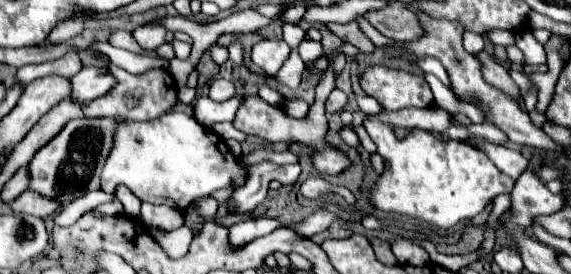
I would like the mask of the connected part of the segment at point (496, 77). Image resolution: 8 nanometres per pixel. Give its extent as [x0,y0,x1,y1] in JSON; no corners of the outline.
[477,49,521,103]

